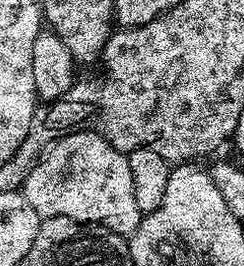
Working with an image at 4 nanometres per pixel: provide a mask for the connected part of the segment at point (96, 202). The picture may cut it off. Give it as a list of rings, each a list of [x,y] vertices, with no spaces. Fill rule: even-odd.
[[[78,130],[59,139],[24,180],[22,191],[25,200],[37,208],[40,219],[65,216],[130,236],[144,216],[133,197],[133,175],[129,172],[127,154],[108,138],[90,130]]]

